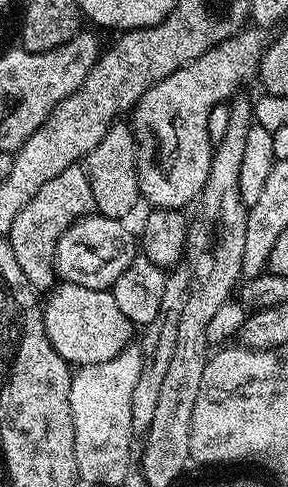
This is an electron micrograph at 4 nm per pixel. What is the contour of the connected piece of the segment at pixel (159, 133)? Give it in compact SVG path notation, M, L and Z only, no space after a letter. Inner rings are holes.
M245 28L240 31L239 34L235 34L233 38L227 38L222 44L215 46L190 64L186 64L182 68L178 68L178 72L174 72L170 76L166 76L162 80L158 80L158 84L154 84L148 89L147 92L136 101L136 105L132 107L130 111L130 125L132 127L132 133L136 135L136 175L138 176L138 188L140 189L141 199L149 207L157 210L184 210L188 208L188 205L195 203L199 199L202 188L206 184L206 176L210 176L210 160L212 159L212 151L214 149L214 143L210 136L207 134L207 117L210 112L213 111L215 105L222 105L227 103L229 99L237 93L236 90L243 84L244 78L248 78L257 73L260 68L261 61L266 53L266 42L264 46L264 34L265 31L260 28Z

